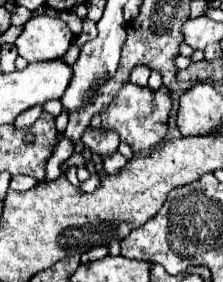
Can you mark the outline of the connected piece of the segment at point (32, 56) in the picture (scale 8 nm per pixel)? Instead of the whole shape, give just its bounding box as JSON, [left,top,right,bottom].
[16,16,74,62]

